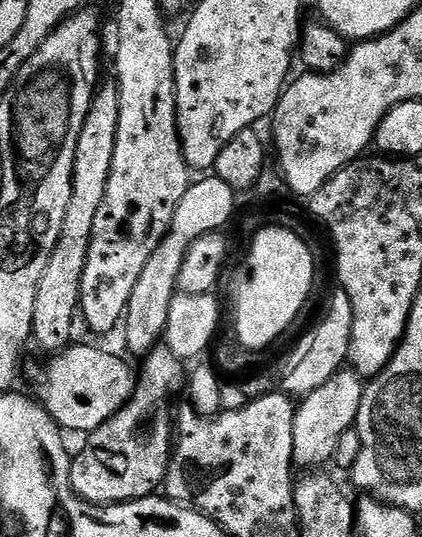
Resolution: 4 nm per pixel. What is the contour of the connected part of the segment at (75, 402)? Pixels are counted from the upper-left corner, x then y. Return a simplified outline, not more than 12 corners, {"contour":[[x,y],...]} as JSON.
{"contour":[[68,345],[39,374],[60,431],[101,428],[131,398],[133,366]]}

